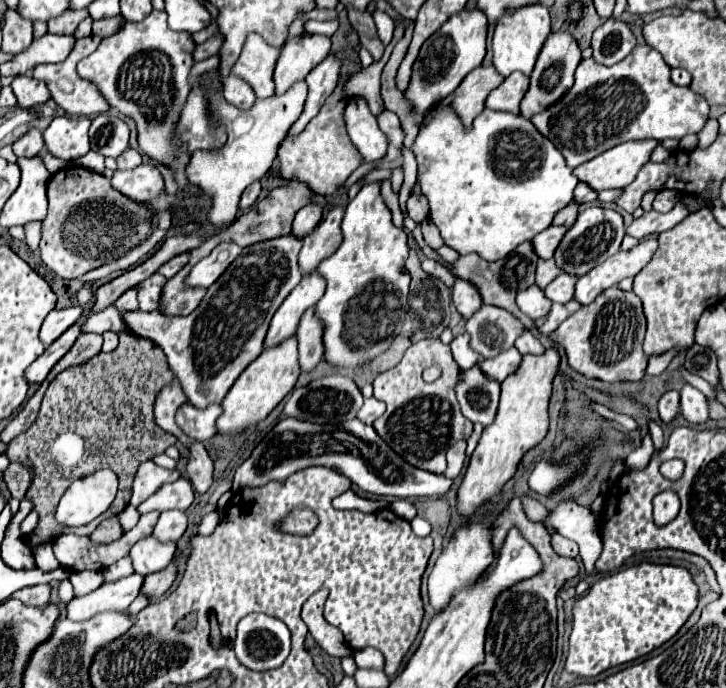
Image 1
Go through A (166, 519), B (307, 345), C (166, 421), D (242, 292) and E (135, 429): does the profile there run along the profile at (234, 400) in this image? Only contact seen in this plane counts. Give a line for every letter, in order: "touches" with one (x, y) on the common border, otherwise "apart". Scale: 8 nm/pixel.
A: apart
B: touches (297, 356)
C: apart
D: touches (240, 375)
E: apart

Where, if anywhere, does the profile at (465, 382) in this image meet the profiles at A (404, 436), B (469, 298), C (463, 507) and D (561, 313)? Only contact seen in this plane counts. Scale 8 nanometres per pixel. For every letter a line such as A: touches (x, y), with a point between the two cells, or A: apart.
A: touches (459, 402)
B: apart
C: touches (497, 406)
D: apart

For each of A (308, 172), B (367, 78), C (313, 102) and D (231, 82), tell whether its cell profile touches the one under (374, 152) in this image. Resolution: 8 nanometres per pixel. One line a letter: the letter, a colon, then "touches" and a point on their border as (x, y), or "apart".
A: touches (347, 132)
B: touches (365, 101)
C: apart
D: apart

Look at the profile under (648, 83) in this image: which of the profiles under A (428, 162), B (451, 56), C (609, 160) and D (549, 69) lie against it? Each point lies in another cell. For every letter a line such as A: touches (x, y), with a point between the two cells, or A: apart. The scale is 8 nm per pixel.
A: touches (551, 143)
B: apart
C: touches (615, 146)
D: touches (562, 95)

